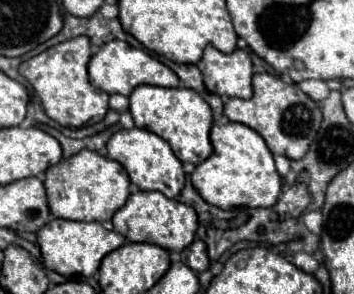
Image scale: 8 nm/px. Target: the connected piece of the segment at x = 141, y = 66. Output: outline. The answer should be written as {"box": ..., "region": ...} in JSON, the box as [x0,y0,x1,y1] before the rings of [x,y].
{"box":[89,41,181,95],"region":[[[109,41],[101,47],[99,53],[95,53],[89,61],[89,79],[91,83],[113,95],[113,93],[121,93],[121,95],[131,95],[131,91],[137,85],[159,85],[159,87],[177,87],[181,81],[179,77],[167,67],[163,65],[159,59],[155,59],[153,55],[145,53],[143,49],[135,49],[125,41]]]}

